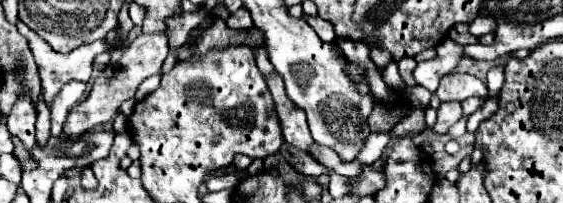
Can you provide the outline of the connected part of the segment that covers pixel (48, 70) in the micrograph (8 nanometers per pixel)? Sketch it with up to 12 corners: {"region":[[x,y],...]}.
{"region":[[27,25],[29,39],[41,73],[43,101],[51,107],[71,79],[89,81],[93,57],[105,41],[81,45],[61,55]]}

